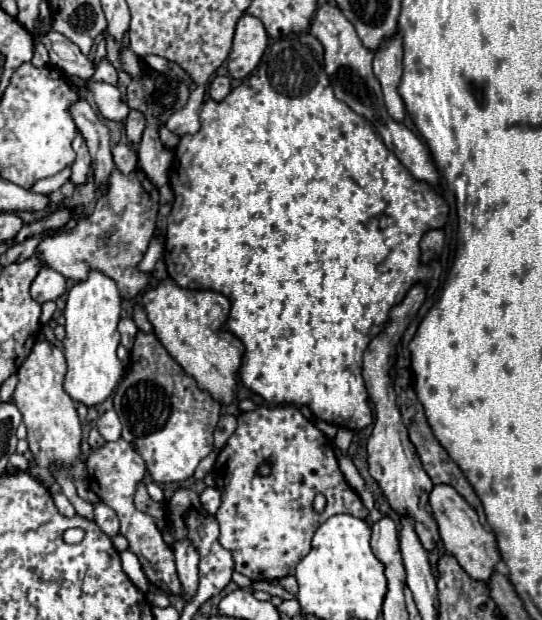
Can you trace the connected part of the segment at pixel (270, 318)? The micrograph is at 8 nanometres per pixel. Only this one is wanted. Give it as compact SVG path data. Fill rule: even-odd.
M312 33L284 37L266 51L256 71L236 89L232 89L224 101L204 101L200 113L200 131L194 135L184 135L178 143L178 149L174 151L174 167L170 173L174 205L168 217L164 263L168 267L170 279L174 279L180 287L212 289L228 297L230 315L222 329L230 331L244 345L240 379L250 391L258 393L270 403L308 405L318 419L356 431L372 423L372 409L368 405L368 393L362 379L362 355L370 339L374 339L382 331L388 319L388 311L404 299L414 283L422 281L428 285L428 293L436 291L442 267L438 261L430 265L420 263L420 239L428 229L446 225L448 205L442 195L438 195L428 183L418 181L410 173L406 173L406 167L396 159L392 151L386 149L386 145L380 137L376 137L366 119L356 115L350 107L346 107L346 103L334 97L324 73L322 55L322 45Z

